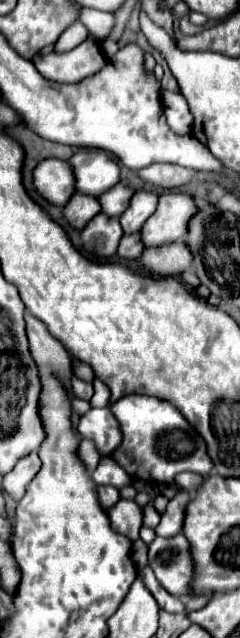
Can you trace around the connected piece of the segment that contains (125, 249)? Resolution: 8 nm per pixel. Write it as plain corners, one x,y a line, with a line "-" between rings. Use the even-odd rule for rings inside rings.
139,234
123,236
123,238
121,238
119,248
117,248
117,256
119,256
119,258
135,260
135,258
139,258
139,254
141,254
141,252
143,252
143,244
141,244

